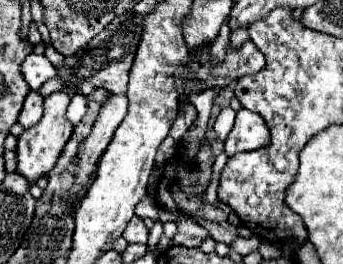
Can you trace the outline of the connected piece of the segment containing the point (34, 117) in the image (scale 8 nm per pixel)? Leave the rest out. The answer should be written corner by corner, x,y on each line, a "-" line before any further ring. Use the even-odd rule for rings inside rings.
31,90
25,98
23,110
19,114
19,124
23,124
25,128
31,128
33,124
37,124
41,120
43,114
43,96
35,90

